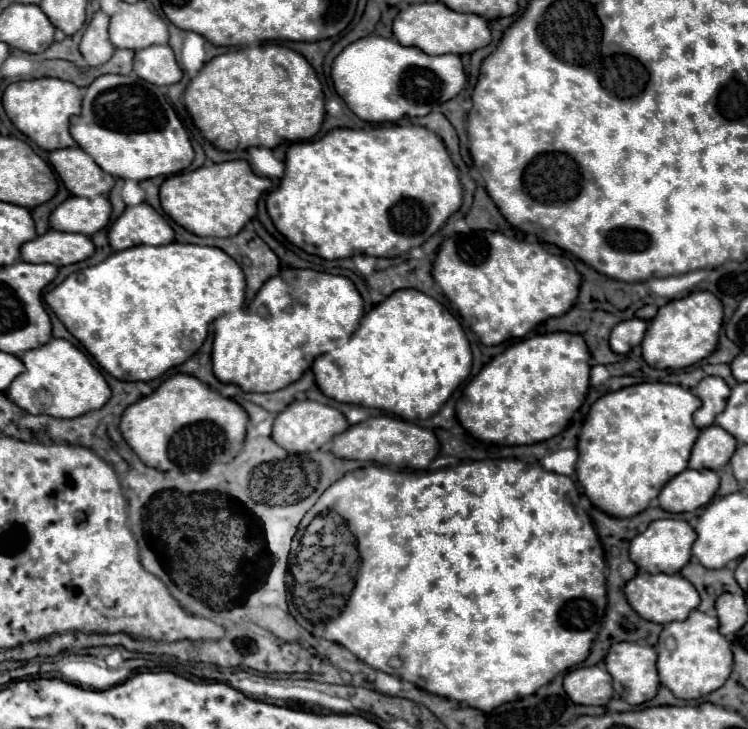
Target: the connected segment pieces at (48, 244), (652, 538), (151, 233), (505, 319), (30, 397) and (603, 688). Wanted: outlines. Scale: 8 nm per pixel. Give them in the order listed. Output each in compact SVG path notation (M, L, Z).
M48 230L44 236L38 236L32 242L22 246L22 260L32 264L54 264L68 266L82 262L94 254L94 244L88 236L78 236L70 232Z
M654 520L642 534L638 534L630 542L630 558L644 572L662 572L662 574L678 574L690 560L692 544L696 540L694 528L684 520Z
M144 202L124 210L124 214L110 226L108 240L112 250L126 250L140 244L162 246L174 242L174 230L162 214Z
M486 230L446 238L436 254L432 276L436 280L436 290L440 290L440 298L435 299L454 317L468 324L486 346L496 346L510 338L524 338L540 322L566 314L574 306L582 284L582 278L568 256L550 254L541 243Z
M52 338L42 348L24 352L22 362L26 370L14 378L6 394L30 414L46 414L68 420L98 410L110 400L110 386L104 376L90 364L86 354L68 340Z
M600 666L570 670L564 678L564 690L576 704L606 706L612 698L610 674Z

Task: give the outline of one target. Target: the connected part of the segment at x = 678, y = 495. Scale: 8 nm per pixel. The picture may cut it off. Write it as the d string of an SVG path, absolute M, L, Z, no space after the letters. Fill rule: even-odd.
M686 468L666 488L662 488L658 502L666 512L680 514L706 506L720 486L720 476L714 470Z

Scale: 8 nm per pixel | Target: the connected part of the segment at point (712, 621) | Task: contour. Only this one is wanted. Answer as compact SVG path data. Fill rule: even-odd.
M700 610L690 612L684 622L670 622L664 626L658 644L658 674L660 682L682 700L696 700L724 686L732 672L730 642L718 632L718 618Z

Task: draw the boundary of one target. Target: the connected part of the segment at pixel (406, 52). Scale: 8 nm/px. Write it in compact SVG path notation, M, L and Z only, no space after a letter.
M366 36L346 46L332 64L336 92L366 122L398 122L402 116L426 116L452 100L466 84L458 54L430 56L382 36Z

